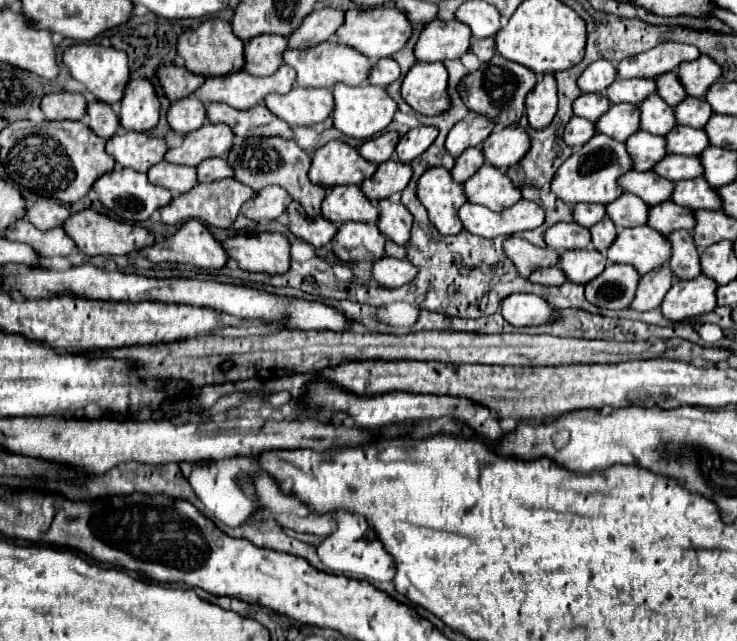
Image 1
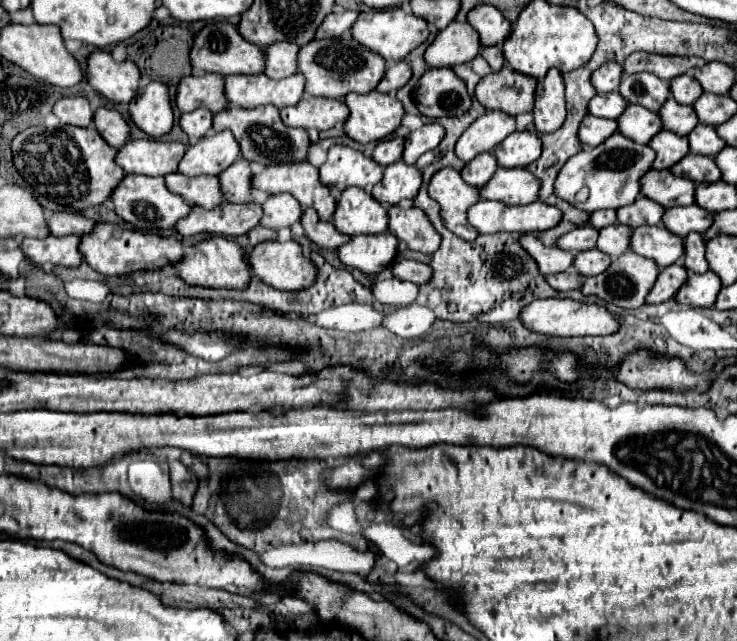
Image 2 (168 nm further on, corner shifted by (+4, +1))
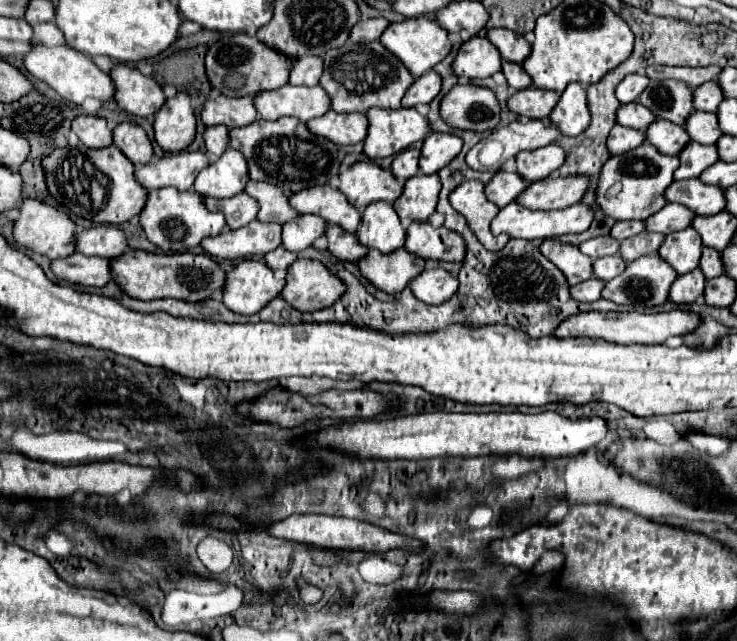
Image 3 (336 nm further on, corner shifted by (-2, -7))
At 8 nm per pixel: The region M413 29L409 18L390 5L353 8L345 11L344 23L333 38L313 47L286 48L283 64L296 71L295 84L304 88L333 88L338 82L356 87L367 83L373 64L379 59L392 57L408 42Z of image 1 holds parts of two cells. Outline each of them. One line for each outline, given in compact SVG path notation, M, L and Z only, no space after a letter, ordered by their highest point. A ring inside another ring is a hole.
M390 5L353 8L345 11L344 23L339 26L332 40L338 45L347 45L356 52L364 54L369 58L371 64L377 63L379 59L392 57L408 42L413 29L409 18L399 9Z
M334 40L303 49L286 48L282 52L283 64L296 71L295 84L304 88L333 88L338 82L356 87L367 83L373 64L364 54L356 52L347 45L338 45Z

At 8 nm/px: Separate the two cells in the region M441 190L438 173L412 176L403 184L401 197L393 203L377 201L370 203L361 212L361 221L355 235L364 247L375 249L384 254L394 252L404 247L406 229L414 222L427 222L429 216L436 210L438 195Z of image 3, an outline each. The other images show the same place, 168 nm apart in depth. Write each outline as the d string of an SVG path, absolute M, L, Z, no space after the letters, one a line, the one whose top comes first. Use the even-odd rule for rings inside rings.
M418 173L406 180L401 197L392 203L404 229L414 222L427 222L437 208L440 190L438 173Z
M370 203L361 212L361 221L355 232L359 244L384 254L404 247L406 229L394 211L392 203Z

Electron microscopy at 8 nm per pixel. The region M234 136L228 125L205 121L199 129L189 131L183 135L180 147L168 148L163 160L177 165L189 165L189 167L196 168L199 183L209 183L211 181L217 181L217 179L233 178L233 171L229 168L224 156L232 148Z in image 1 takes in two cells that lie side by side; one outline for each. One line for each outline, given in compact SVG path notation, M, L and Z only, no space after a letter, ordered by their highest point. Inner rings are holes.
M205 121L199 129L183 135L180 147L168 148L163 160L196 168L204 158L227 155L234 136L228 125Z
M224 157L204 158L196 166L197 180L199 183L209 183L217 179L233 178L233 171L229 168Z

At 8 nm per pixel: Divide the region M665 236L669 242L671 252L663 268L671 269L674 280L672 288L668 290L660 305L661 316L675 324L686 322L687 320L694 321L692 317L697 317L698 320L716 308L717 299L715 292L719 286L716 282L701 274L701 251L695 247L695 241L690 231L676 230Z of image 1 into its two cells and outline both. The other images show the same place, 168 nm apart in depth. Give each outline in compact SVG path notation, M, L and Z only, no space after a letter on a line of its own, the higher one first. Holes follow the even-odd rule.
M676 230L665 236L671 252L663 268L670 268L673 278L679 281L689 281L701 275L701 251L695 247L691 232Z
M703 274L689 281L673 280L672 288L668 290L660 305L661 316L673 323L694 321L713 311L717 306L716 282L709 280Z

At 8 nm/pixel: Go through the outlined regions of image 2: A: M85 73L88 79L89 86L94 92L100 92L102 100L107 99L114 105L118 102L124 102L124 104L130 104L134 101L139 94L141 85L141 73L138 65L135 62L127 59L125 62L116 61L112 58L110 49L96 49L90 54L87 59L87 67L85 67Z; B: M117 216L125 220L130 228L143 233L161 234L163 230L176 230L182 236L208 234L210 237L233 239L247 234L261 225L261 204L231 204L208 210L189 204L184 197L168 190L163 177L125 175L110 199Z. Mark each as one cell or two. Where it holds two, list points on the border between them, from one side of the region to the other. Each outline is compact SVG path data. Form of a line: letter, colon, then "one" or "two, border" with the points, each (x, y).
A: one
B: two, border (192, 205), (187, 214), (174, 226), (175, 229)

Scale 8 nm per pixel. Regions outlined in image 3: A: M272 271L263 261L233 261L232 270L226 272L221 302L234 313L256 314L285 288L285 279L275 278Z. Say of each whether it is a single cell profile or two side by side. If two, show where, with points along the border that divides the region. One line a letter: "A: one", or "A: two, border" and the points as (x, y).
A: one

